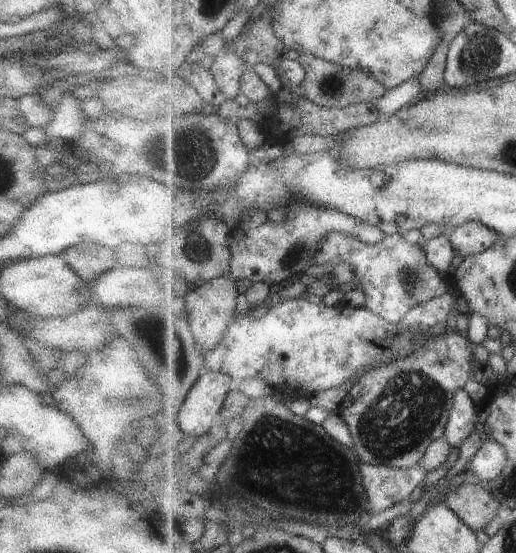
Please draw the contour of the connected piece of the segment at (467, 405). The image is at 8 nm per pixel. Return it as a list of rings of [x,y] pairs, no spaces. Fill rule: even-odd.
[[[459,389],[455,397],[455,408],[451,411],[448,422],[446,439],[448,445],[461,449],[462,445],[474,435],[478,426],[478,413],[476,403],[472,400],[472,395],[464,389]]]

